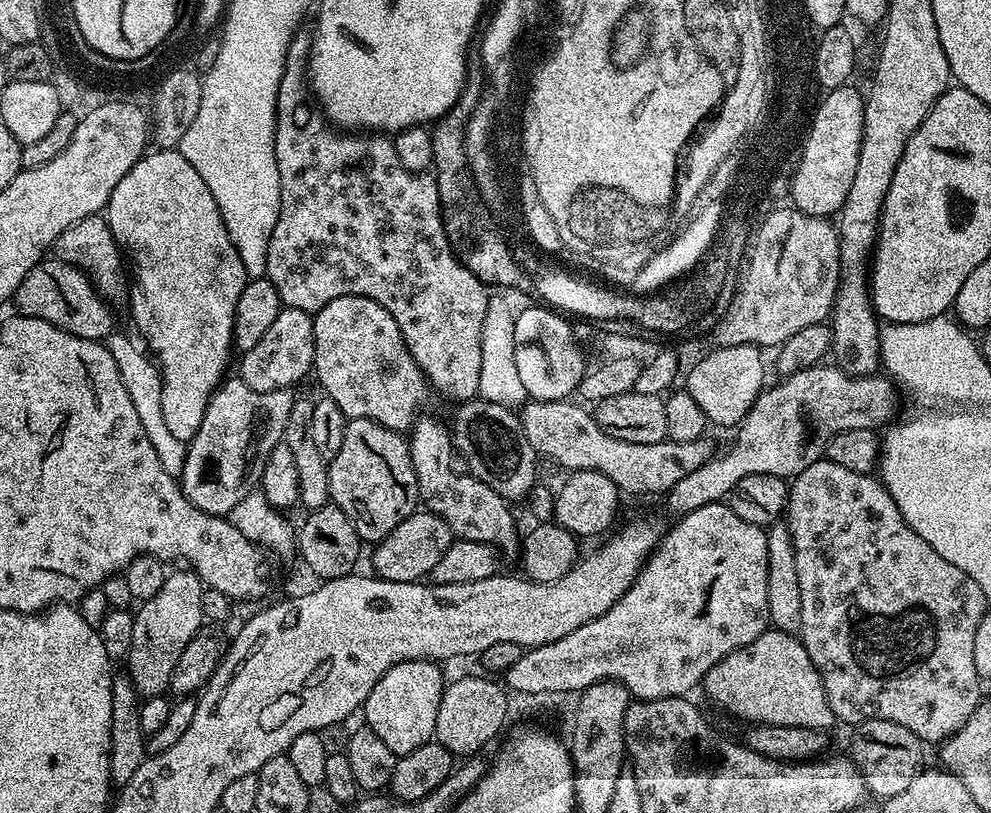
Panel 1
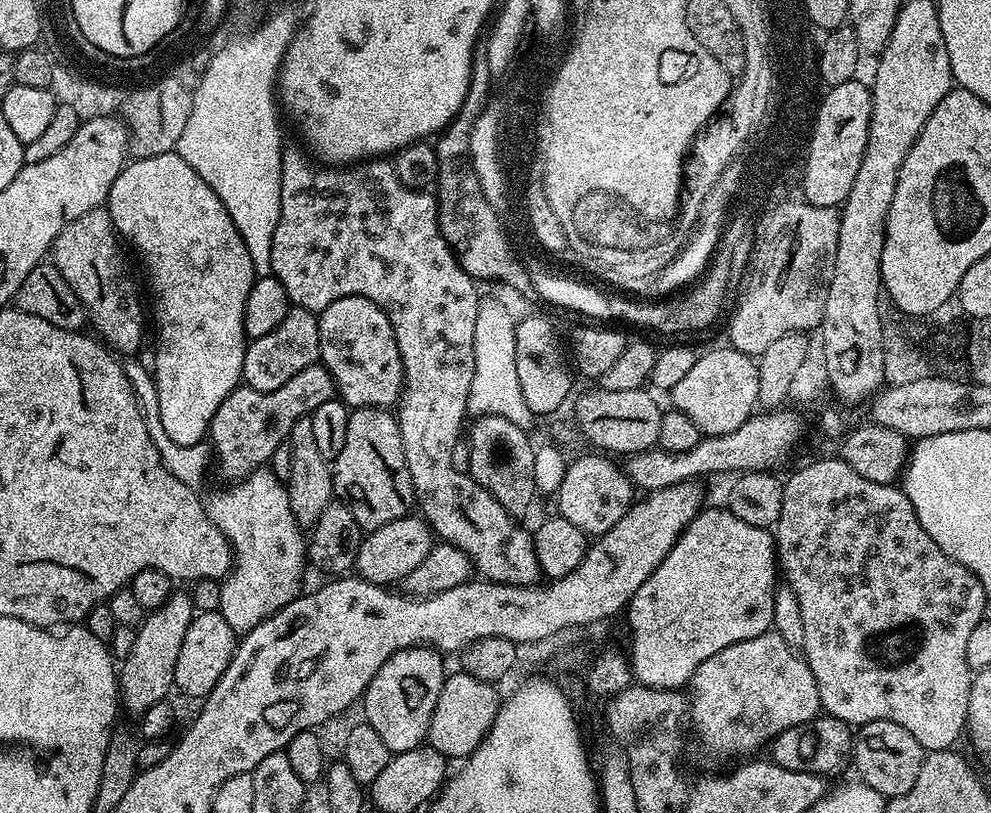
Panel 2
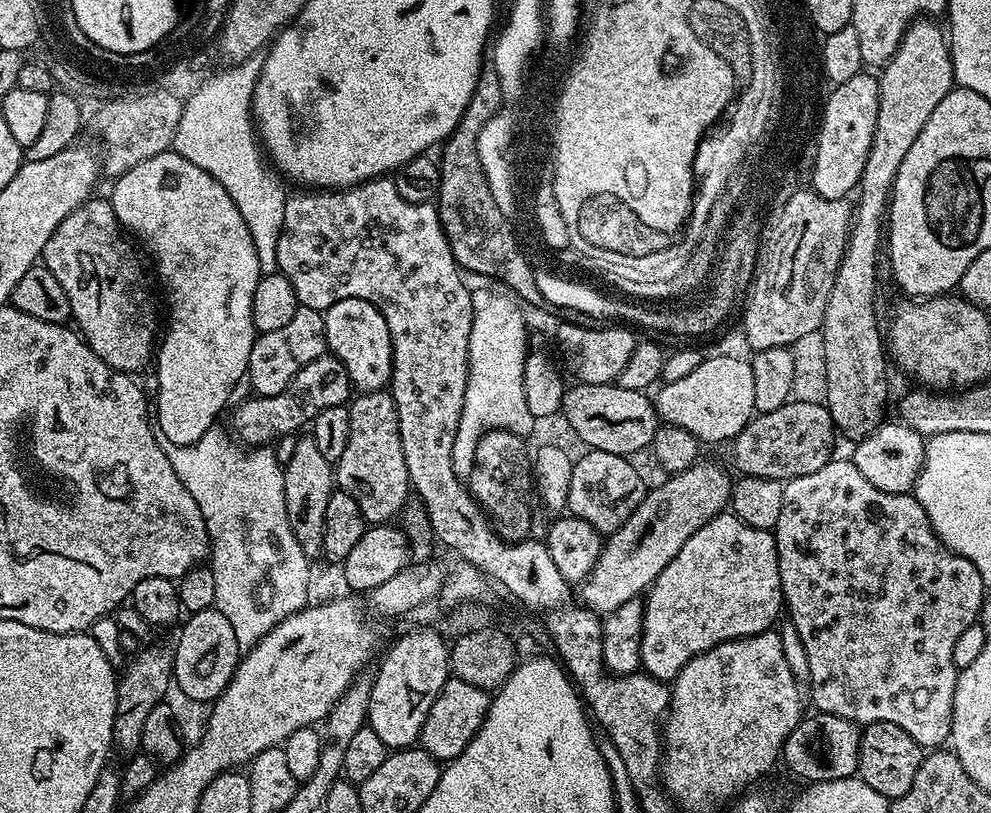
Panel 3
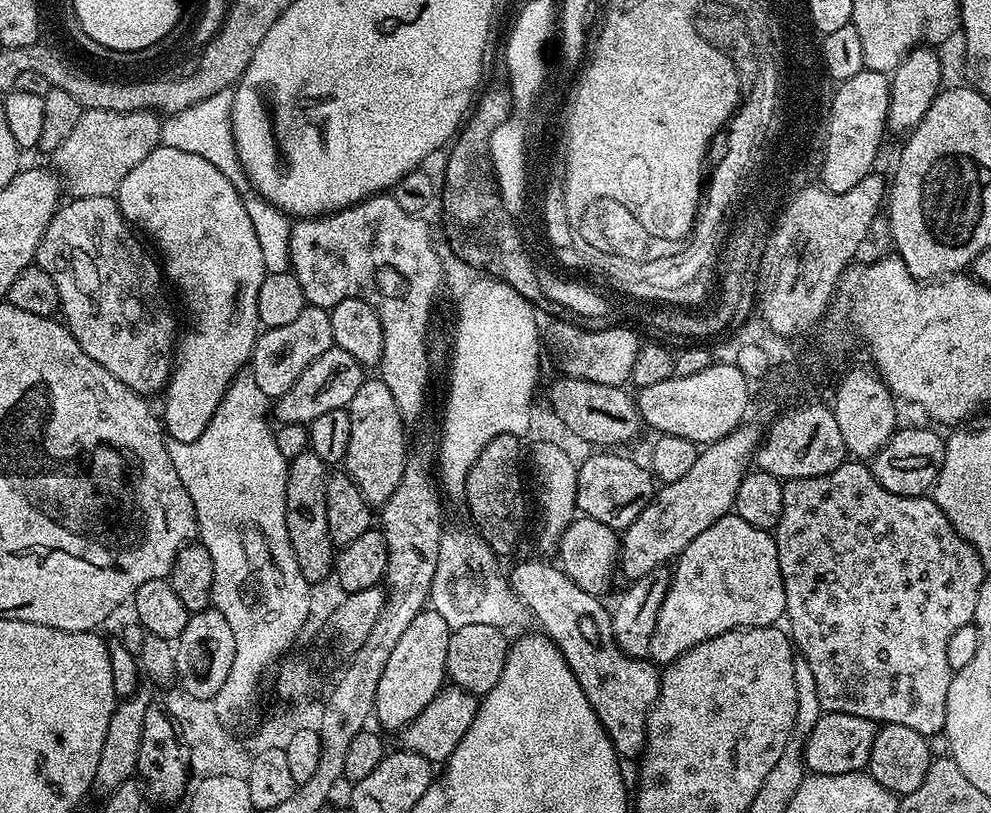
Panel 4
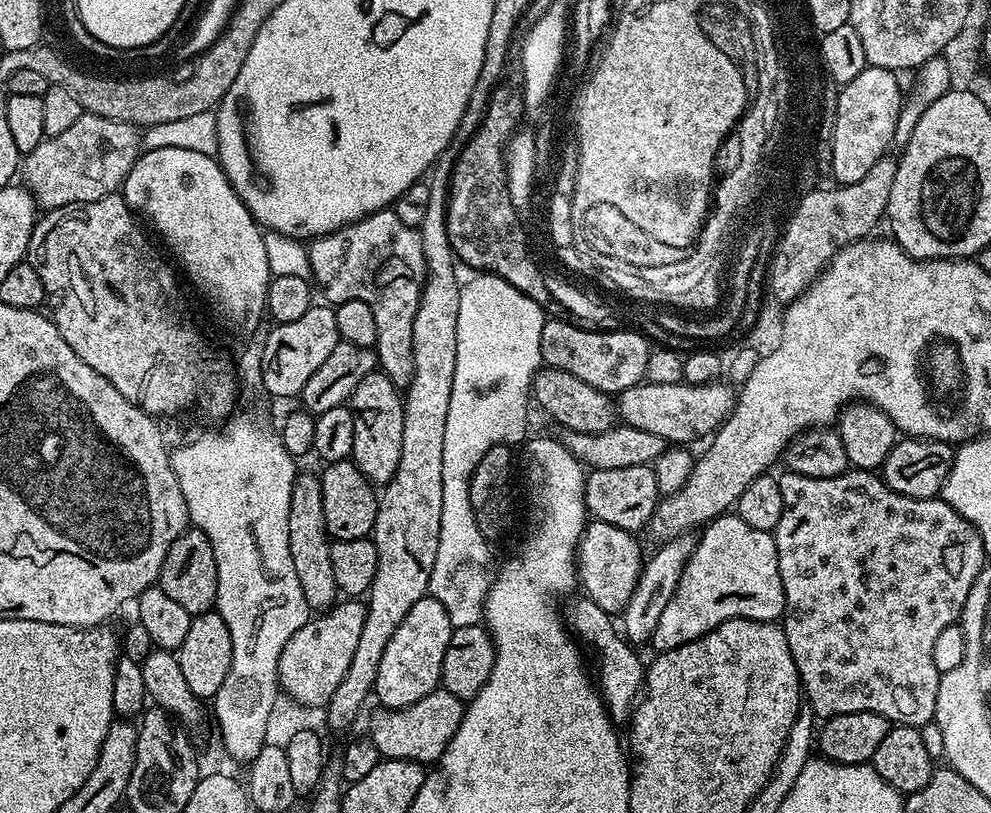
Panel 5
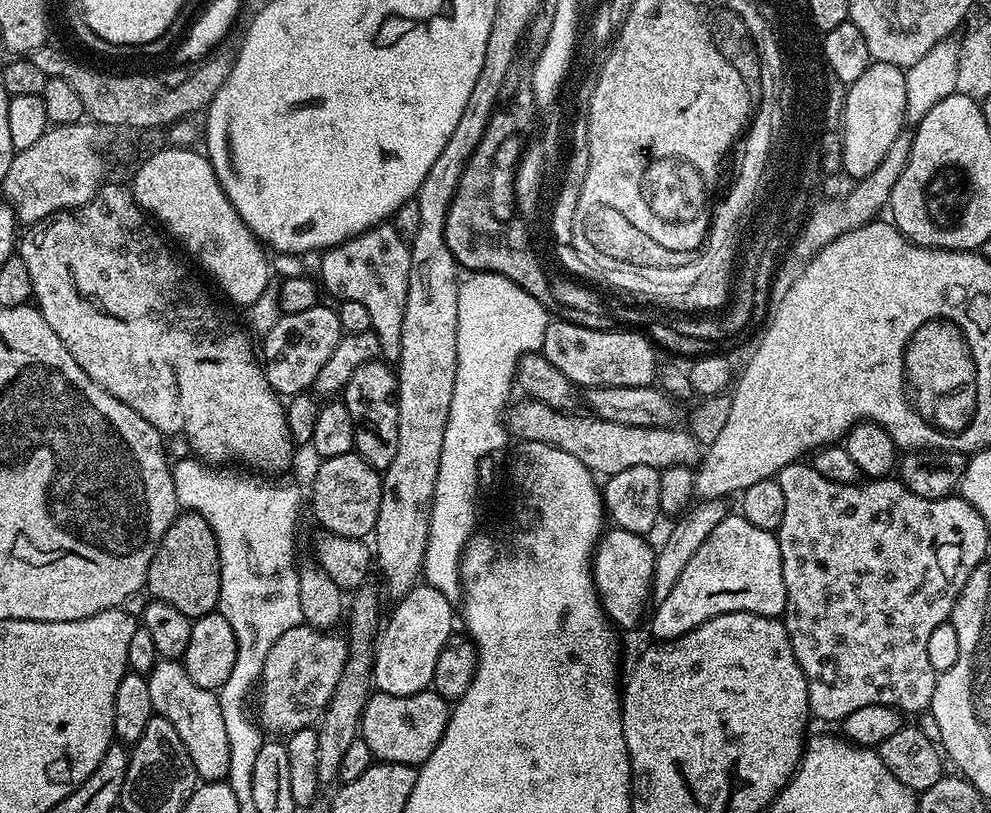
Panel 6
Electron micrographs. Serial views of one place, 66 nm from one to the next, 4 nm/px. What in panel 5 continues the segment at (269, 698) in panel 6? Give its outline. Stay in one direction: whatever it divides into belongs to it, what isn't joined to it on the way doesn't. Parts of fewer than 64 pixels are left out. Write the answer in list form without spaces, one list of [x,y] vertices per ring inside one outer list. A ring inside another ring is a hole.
[[[348,598],[343,602],[333,604],[323,614],[313,615],[282,650],[278,684],[283,695],[285,692],[296,704],[323,709],[346,678],[346,670],[354,659],[354,649],[358,647],[358,638],[368,617],[368,605],[360,598]]]

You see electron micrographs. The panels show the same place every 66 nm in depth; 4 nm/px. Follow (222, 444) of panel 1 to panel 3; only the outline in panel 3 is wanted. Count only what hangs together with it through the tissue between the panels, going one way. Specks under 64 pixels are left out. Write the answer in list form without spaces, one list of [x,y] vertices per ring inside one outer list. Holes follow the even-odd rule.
[[[325,354],[314,358],[310,366],[302,366],[286,390],[273,396],[253,395],[252,400],[238,405],[236,409],[233,407],[231,431],[241,445],[268,446],[284,436],[299,433],[299,428],[303,424],[304,427],[311,425],[312,419],[322,414],[322,410],[330,410],[330,406],[339,404],[347,405],[353,392],[352,379],[350,374],[346,374],[346,366],[342,366],[336,356]]]

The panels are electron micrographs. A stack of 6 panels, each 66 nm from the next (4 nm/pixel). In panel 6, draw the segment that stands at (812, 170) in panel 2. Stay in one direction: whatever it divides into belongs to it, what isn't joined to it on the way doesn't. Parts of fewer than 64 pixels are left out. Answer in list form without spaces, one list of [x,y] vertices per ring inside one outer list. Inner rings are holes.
[[[886,62],[869,63],[858,82],[847,85],[844,94],[843,144],[841,146],[842,172],[853,181],[874,174],[878,162],[886,158],[886,150],[894,138],[906,128],[905,69]]]

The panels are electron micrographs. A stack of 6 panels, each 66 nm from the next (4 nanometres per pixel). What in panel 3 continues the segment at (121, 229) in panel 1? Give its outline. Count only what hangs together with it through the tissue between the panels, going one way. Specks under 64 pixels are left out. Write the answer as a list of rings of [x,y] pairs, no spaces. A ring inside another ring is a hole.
[[[169,150],[146,158],[146,162],[138,162],[126,174],[115,177],[113,184],[116,185],[110,199],[116,221],[121,229],[132,231],[146,247],[152,248],[156,272],[168,295],[168,333],[165,336],[163,333],[154,352],[154,420],[163,439],[178,446],[190,446],[219,421],[216,419],[220,411],[229,407],[232,391],[247,377],[250,350],[258,335],[252,321],[254,289],[262,275],[258,250],[254,250],[250,230],[246,230],[238,206],[234,206],[234,198],[202,166],[186,162],[177,152]]]

